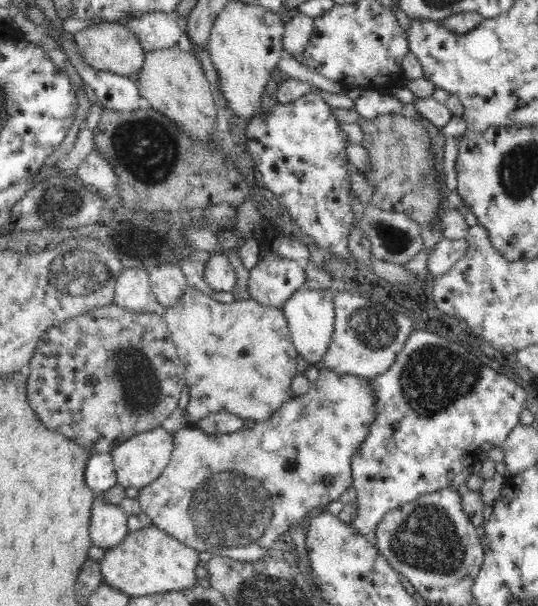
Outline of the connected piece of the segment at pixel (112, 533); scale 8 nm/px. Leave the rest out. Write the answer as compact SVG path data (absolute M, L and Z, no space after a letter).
M96 495L96 500L91 510L89 526L90 537L92 537L92 544L105 549L115 547L119 542L122 542L122 539L129 531L127 520L128 515L122 509L120 509L119 506L109 504L108 502L105 502L101 495Z

